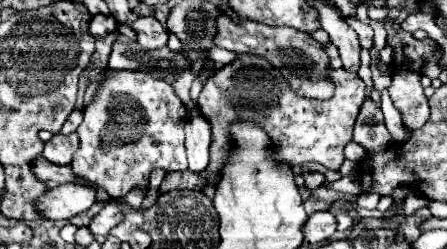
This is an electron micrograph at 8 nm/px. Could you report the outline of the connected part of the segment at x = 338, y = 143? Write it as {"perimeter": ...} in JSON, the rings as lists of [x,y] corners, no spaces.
{"perimeter":[[[238,55],[234,63],[218,69],[210,79],[206,79],[198,99],[202,115],[212,125],[210,167],[202,173],[190,173],[190,171],[167,173],[158,191],[160,193],[168,193],[174,189],[202,191],[206,181],[216,183],[216,179],[220,177],[220,167],[224,167],[224,159],[228,157],[228,149],[232,149],[228,129],[236,121],[258,123],[272,137],[278,159],[290,165],[320,163],[328,169],[338,171],[344,161],[344,147],[352,141],[354,121],[364,103],[366,87],[356,73],[344,69],[334,69],[332,79],[336,79],[336,95],[330,101],[316,103],[314,99],[304,99],[294,95],[294,91],[288,87],[288,81],[282,79],[280,71],[276,71],[266,59],[260,59],[258,55]]]}

